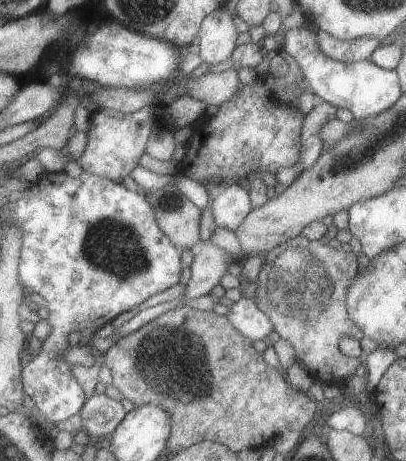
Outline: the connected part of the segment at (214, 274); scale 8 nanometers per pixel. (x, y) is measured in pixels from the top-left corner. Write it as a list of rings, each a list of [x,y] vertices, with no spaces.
[[[209,239],[200,242],[191,264],[190,281],[186,284],[186,293],[179,299],[179,305],[183,305],[189,298],[210,294],[211,290],[220,284],[223,275],[229,273],[227,270],[231,263],[236,261],[238,259]]]

